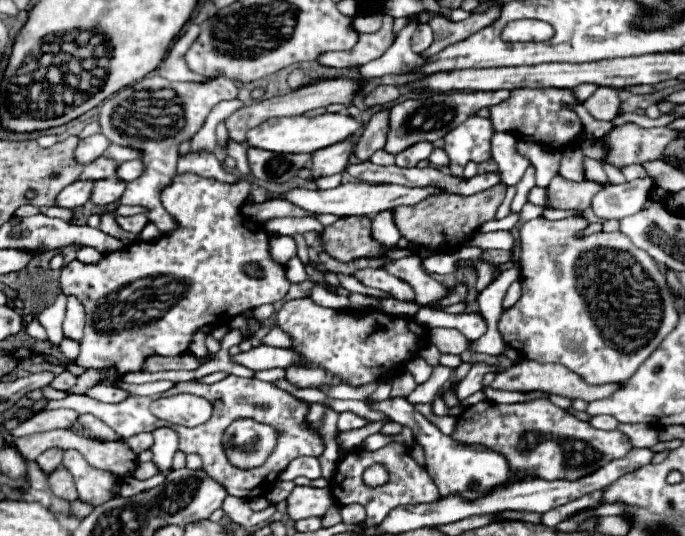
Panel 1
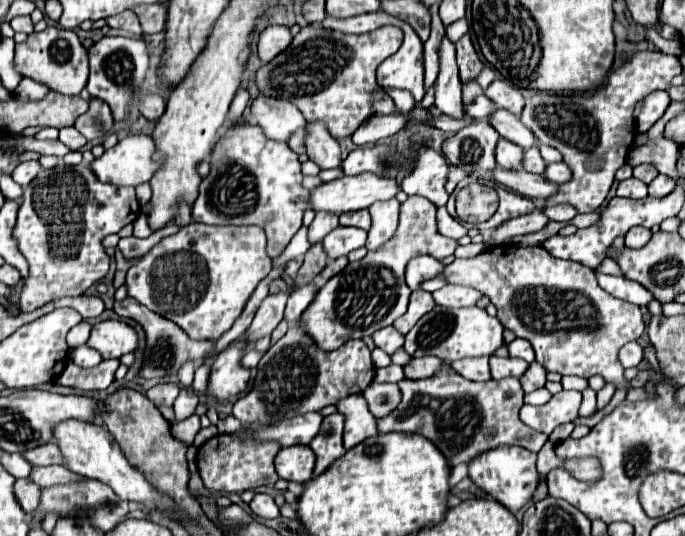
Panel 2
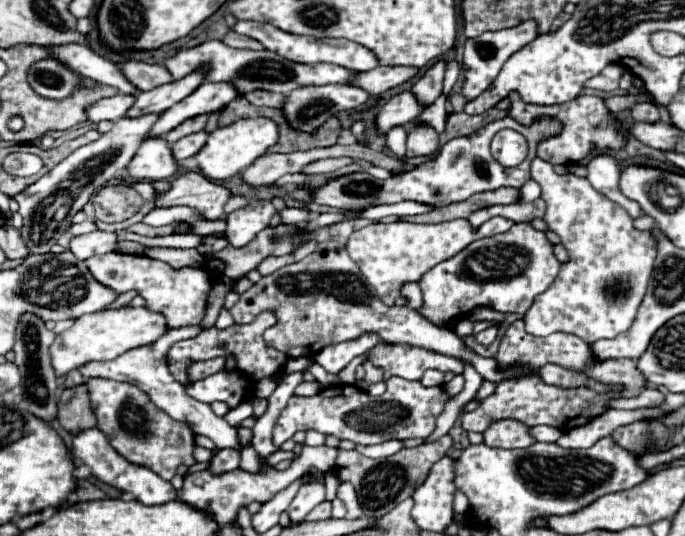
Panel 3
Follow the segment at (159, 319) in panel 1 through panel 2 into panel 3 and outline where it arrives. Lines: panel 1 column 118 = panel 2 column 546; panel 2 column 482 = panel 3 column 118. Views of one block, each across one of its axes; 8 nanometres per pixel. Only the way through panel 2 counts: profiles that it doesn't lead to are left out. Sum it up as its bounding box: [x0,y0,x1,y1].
[86,252,216,328]

